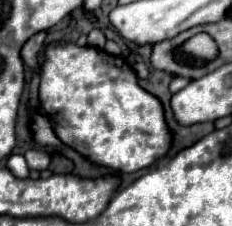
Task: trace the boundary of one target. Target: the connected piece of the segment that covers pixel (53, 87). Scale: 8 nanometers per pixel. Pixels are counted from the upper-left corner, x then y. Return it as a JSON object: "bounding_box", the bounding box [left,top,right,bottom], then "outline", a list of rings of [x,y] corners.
{"bounding_box":[37,43,173,173],"outline":[[[49,43],[43,49],[39,77],[37,111],[49,115],[51,127],[63,145],[79,151],[93,165],[133,173],[151,167],[169,153],[173,135],[165,121],[163,103],[139,85],[137,73],[123,57],[89,45]]]}

